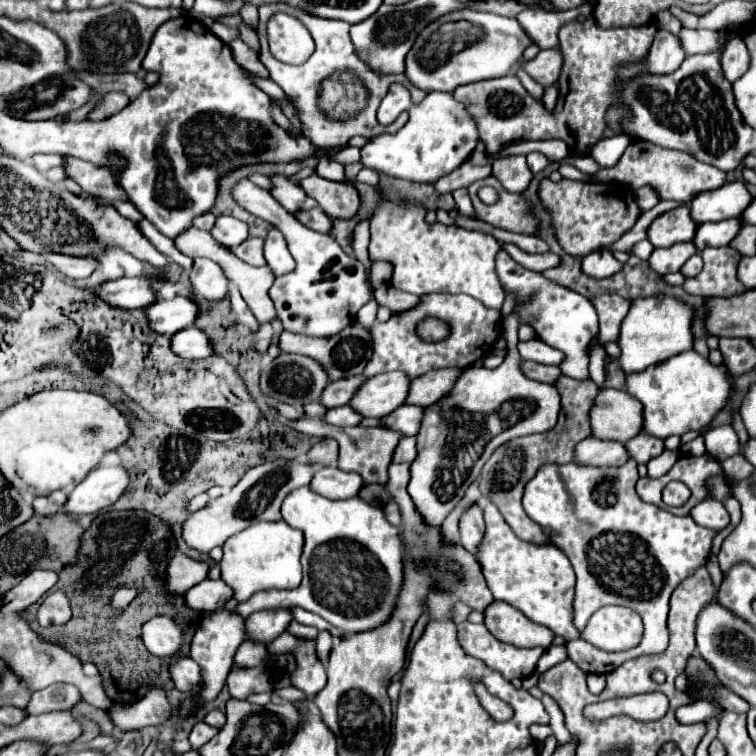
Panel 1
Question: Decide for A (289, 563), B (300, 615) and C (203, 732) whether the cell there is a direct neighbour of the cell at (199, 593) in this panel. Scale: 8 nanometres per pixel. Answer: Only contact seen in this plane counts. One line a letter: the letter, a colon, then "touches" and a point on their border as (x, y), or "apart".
A: touches (227, 586)
B: apart
C: apart

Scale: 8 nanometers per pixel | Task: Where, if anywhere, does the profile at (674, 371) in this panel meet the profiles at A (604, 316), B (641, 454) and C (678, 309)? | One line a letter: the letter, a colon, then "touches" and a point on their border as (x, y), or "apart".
A: apart
B: touches (651, 435)
C: touches (659, 363)

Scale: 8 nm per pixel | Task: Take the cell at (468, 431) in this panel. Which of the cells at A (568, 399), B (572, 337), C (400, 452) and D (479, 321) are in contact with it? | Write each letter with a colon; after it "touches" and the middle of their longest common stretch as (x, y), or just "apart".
A: touches (527, 434)
B: touches (517, 316)
C: touches (416, 449)
D: touches (442, 368)

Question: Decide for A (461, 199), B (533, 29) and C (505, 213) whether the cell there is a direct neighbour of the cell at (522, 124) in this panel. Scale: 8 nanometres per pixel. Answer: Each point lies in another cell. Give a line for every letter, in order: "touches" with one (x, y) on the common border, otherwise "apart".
A: apart
B: touches (559, 29)
C: apart

